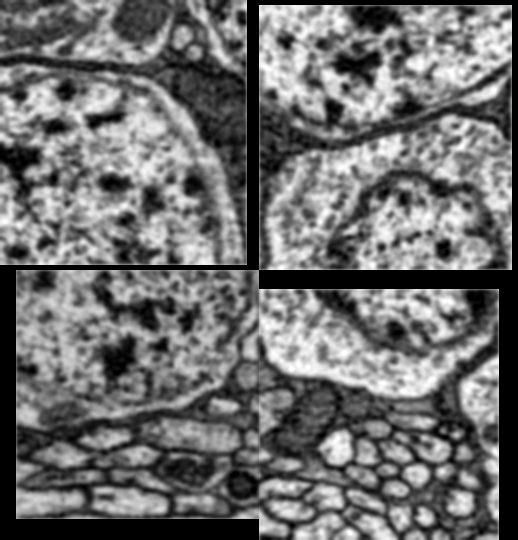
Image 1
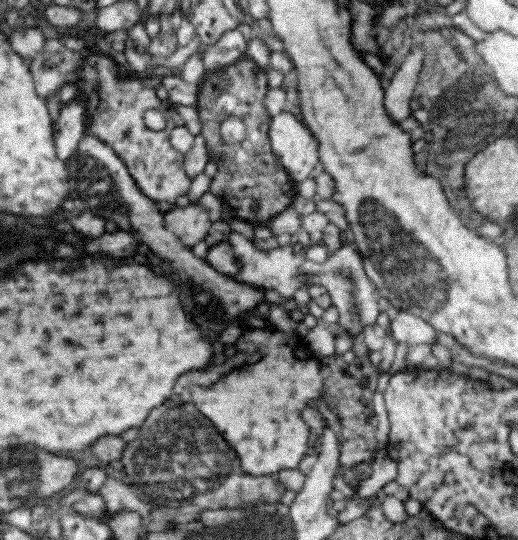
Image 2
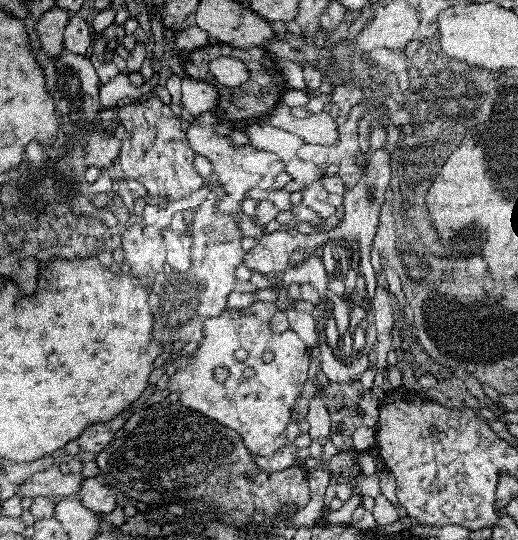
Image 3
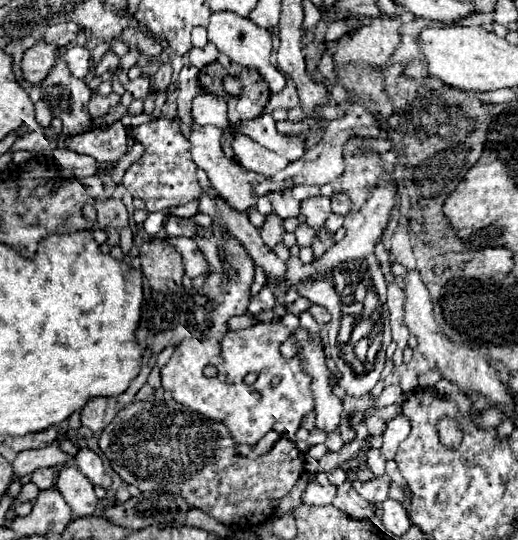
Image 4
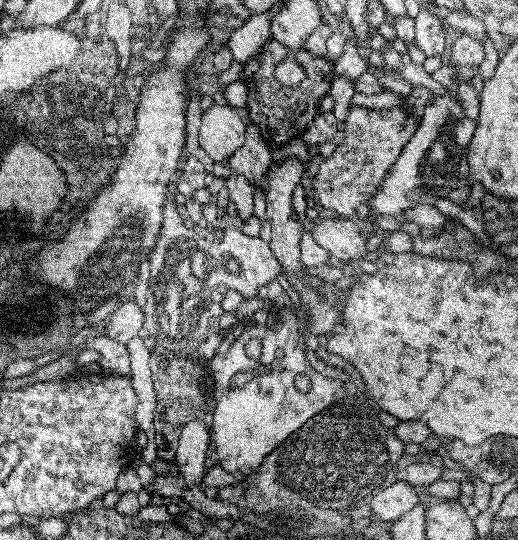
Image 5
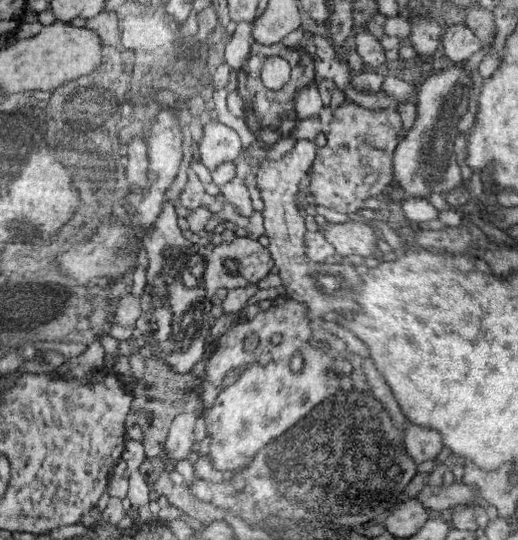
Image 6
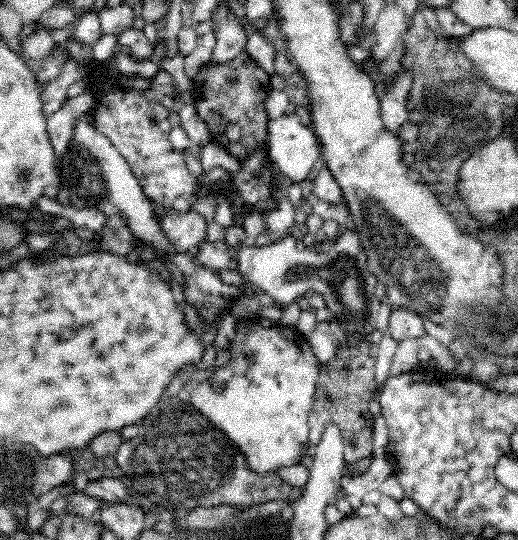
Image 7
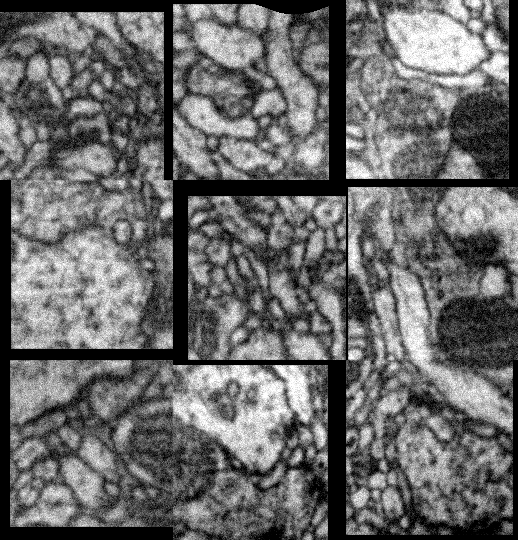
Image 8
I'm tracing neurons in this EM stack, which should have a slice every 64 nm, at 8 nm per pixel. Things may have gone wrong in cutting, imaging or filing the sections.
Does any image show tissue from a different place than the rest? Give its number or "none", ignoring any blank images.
1

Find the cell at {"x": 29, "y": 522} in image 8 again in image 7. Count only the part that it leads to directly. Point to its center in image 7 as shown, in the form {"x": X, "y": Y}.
{"x": 78, "y": 537}

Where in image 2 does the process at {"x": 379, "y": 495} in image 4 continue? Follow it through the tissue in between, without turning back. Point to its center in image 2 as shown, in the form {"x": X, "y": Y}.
{"x": 392, "y": 489}

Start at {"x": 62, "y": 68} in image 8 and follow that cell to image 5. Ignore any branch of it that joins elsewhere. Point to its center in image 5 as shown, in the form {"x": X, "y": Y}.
{"x": 466, "y": 52}

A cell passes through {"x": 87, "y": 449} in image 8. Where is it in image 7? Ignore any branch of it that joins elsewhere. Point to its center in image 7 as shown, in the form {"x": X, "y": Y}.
{"x": 125, "y": 522}

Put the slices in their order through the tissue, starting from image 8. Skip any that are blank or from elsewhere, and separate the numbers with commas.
8, 4, 3, 6, 5, 7, 2

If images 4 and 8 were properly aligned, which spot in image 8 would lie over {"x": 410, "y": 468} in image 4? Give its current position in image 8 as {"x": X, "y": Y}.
{"x": 406, "y": 457}

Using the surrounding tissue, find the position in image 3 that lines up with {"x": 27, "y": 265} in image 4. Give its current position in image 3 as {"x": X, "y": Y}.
{"x": 31, "y": 299}

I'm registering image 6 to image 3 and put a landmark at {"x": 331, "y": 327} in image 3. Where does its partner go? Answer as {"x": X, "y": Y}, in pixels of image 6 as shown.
{"x": 198, "y": 326}

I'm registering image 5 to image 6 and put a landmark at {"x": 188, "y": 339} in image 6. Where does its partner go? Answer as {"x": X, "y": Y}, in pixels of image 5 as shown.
{"x": 194, "y": 337}

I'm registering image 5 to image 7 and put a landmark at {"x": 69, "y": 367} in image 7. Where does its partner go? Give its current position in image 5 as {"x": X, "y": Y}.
{"x": 450, "y": 369}

